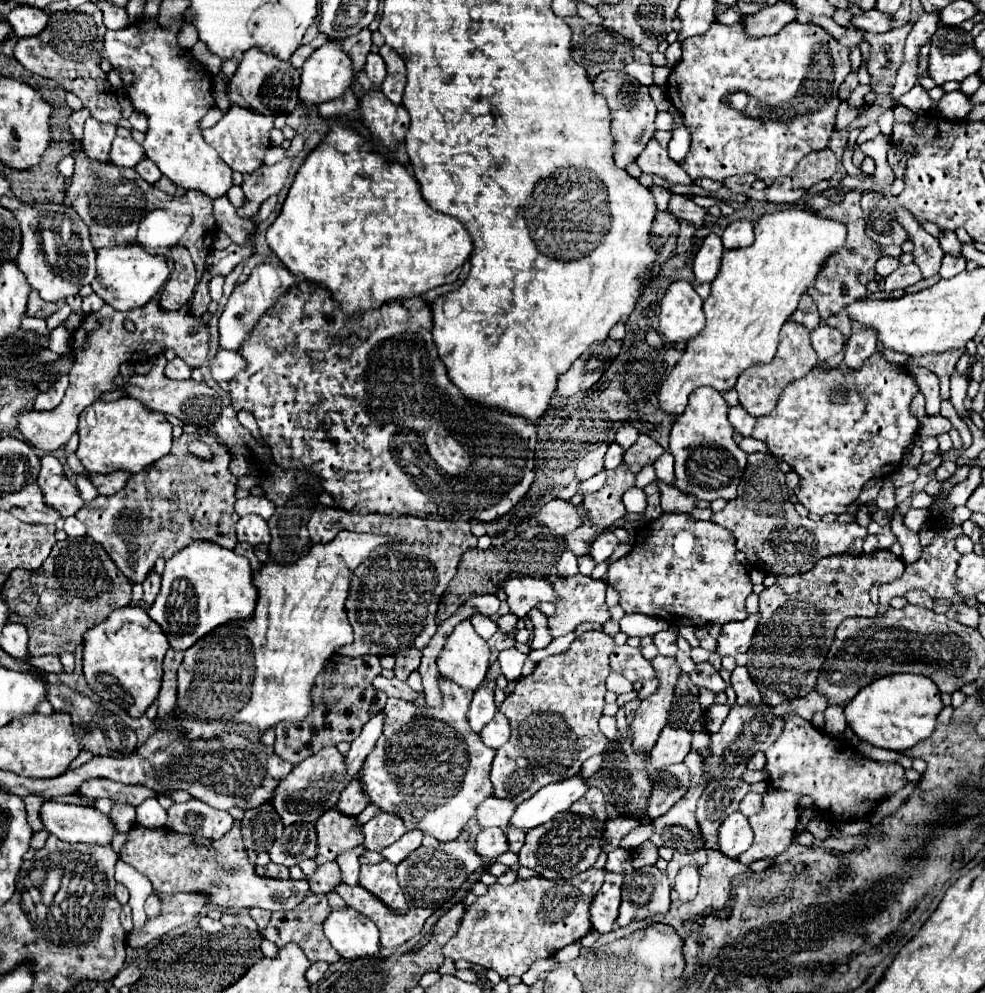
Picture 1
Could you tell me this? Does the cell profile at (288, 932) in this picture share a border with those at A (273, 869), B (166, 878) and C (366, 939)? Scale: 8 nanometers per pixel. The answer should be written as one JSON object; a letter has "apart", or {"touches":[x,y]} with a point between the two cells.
{"A":"apart","B":{"touches":[289,909]},"C":{"touches":[327,938]}}

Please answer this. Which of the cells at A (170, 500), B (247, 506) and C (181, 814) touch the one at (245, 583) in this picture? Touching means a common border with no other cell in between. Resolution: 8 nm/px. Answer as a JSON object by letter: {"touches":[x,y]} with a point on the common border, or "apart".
{"A":{"touches":[203,539]},"B":"apart","C":"apart"}

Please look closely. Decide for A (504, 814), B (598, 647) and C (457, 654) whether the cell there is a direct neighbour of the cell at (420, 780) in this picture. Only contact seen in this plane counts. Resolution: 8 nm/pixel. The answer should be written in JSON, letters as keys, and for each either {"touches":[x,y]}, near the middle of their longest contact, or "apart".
{"A":{"touches":[479,804]},"B":{"touches":[490,773]},"C":{"touches":[457,683]}}

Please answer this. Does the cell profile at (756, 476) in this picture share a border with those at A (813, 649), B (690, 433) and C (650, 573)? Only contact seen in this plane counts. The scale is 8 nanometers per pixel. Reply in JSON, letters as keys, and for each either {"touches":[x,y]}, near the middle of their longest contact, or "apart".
{"A":{"touches":[813,566]},"B":{"touches":[741,479]},"C":{"touches":[728,530]}}

